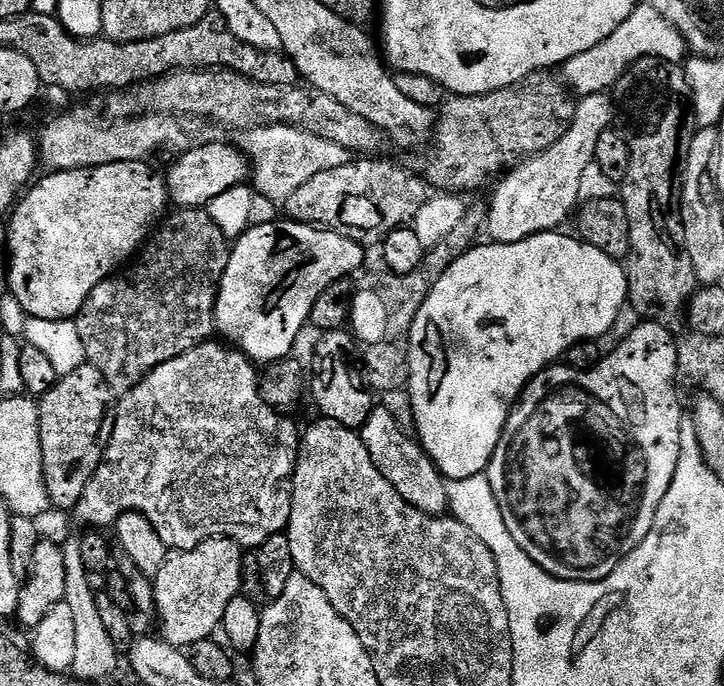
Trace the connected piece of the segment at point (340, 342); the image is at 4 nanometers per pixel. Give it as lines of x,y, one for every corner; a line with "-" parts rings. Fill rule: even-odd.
348,330
325,332
316,344
316,361
310,364
310,372
316,377
310,380
310,396
316,399
320,407
319,415
326,420
333,420
353,430
364,427
366,418
370,418
374,401
373,389
370,387
365,369
362,367
362,356
358,351
357,341

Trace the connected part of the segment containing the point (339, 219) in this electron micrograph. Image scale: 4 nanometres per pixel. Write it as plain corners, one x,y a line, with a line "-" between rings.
360,158
338,170
322,170
306,186
294,190
286,202
287,219
337,232
359,244
379,245
394,229
411,225
430,198
430,188
419,175
380,158

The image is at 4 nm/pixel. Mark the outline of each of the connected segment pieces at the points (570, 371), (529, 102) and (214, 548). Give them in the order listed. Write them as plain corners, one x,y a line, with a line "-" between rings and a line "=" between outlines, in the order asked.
640,322
637,325
637,328
609,356
607,353
595,368
580,372
564,362
557,362
551,368
541,370
524,387
518,403
509,412
504,432
494,450
492,461
488,464
486,475
494,490
494,498
498,498
498,506
502,510
506,530
514,534
514,542
518,542
518,546
522,546
522,550
526,550
526,554
530,554
530,558
538,562
538,566
542,566
542,570
546,570
559,580
577,580
578,582
605,580
613,570
625,563
628,555
646,538
646,534
650,534
654,526
654,518
658,514
658,506
666,490
670,490
674,470
678,466
682,423
680,396
676,393
679,366
678,340
676,336
672,337
673,333
663,328
661,324
=
538,71
502,90
494,90
481,96
448,98
439,109
438,119
434,124
434,135
430,140
432,153
428,156
428,165
424,172
422,171
423,179
433,189
444,194
469,194
468,192
476,192
479,188
486,187
488,183
491,185
492,176
499,177
505,170
511,170
521,162
554,146
554,142
558,142
558,138
568,129
568,123
574,118
577,101
557,77
556,81
548,75
552,74
=
217,538
207,540
185,552
173,551
162,562
162,570
154,577
156,585
156,611
155,619
160,619
159,635
174,648
181,650
191,649
192,645
203,640
215,637
223,622
223,615
232,599
241,595
240,575
242,574
242,562
244,556
239,544
232,540

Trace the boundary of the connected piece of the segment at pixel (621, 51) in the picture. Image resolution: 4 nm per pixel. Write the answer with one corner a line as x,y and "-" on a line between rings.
640,2
630,14
630,18
626,18
626,22
622,22
622,26
618,26
618,30
610,34
610,38
598,42
598,46
590,46
590,50
566,61
562,66
562,80
577,97
583,98
615,89
622,74
626,74
626,70
642,58
649,56
683,65
688,55
688,44
684,35
670,22
666,22
666,18
662,18
662,14
654,10
652,3

